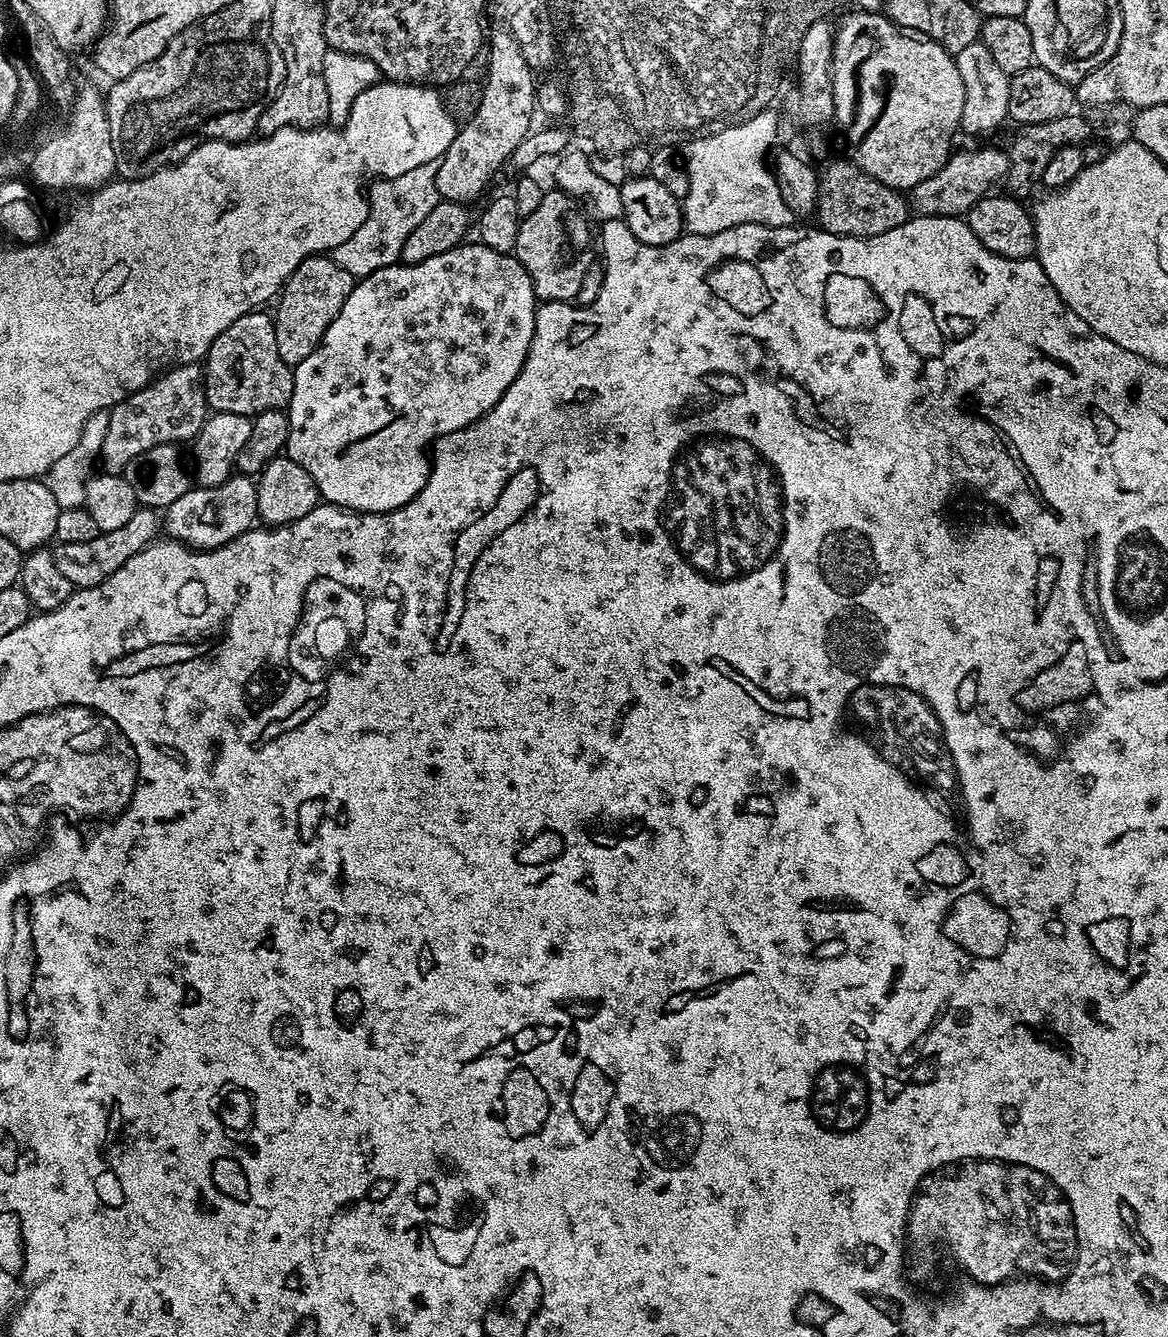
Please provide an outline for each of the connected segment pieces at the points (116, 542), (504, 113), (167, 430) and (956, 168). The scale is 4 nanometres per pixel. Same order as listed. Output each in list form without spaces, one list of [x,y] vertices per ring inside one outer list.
[[[140,506],[137,507],[134,518],[130,518],[130,522],[118,526],[118,530],[100,531],[98,538],[90,538],[90,542],[60,544],[57,547],[58,550],[55,549],[54,559],[58,570],[62,570],[62,574],[66,574],[66,578],[70,578],[73,589],[93,588],[106,582],[106,578],[110,578],[110,574],[122,570],[122,566],[126,566],[126,562],[130,562],[130,558],[134,558],[134,554],[138,554],[143,548],[153,543],[159,537],[156,535],[161,535],[161,532],[161,513],[155,508]]]
[[[498,30],[486,40],[486,56],[488,52],[488,77],[482,80],[480,104],[476,113],[457,131],[454,142],[440,157],[436,170],[436,191],[443,199],[462,204],[471,205],[471,200],[476,200],[484,192],[484,187],[492,180],[492,175],[505,163],[511,161],[514,151],[533,127],[532,114],[536,105],[538,80],[532,77],[533,65],[526,55],[525,49],[520,48],[515,38],[507,30]]]
[[[199,363],[181,364],[178,368],[171,368],[157,375],[148,387],[130,394],[121,404],[114,405],[108,412],[106,438],[98,449],[102,457],[102,468],[104,464],[103,471],[108,474],[120,474],[127,469],[130,461],[146,454],[146,450],[154,450],[154,446],[163,444],[180,446],[183,445],[183,440],[195,441],[209,415],[208,399],[204,393],[204,374]]]
[[[968,148],[965,152],[953,151],[948,161],[926,182],[918,182],[910,190],[910,208],[918,216],[963,217],[982,197],[989,195],[1000,179],[1010,172],[1010,156],[996,148]]]

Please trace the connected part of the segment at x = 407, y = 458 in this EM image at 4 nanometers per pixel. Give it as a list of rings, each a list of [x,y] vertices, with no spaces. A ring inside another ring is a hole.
[[[465,242],[458,248],[446,250],[446,254],[434,254],[434,258],[426,258],[426,262],[417,264],[397,262],[388,268],[374,270],[370,275],[357,279],[350,290],[350,298],[342,302],[338,318],[330,322],[314,354],[310,354],[310,358],[306,358],[301,364],[295,365],[292,374],[294,394],[286,409],[288,414],[286,454],[294,462],[298,462],[298,466],[302,466],[302,470],[306,470],[310,478],[314,478],[321,497],[338,508],[354,512],[393,512],[395,508],[408,504],[428,481],[430,460],[426,455],[426,449],[429,445],[440,436],[468,428],[475,420],[481,420],[498,401],[504,398],[514,378],[518,378],[534,338],[537,307],[536,288],[532,285],[530,274],[516,261],[515,255],[490,250],[479,242],[473,244]]]

